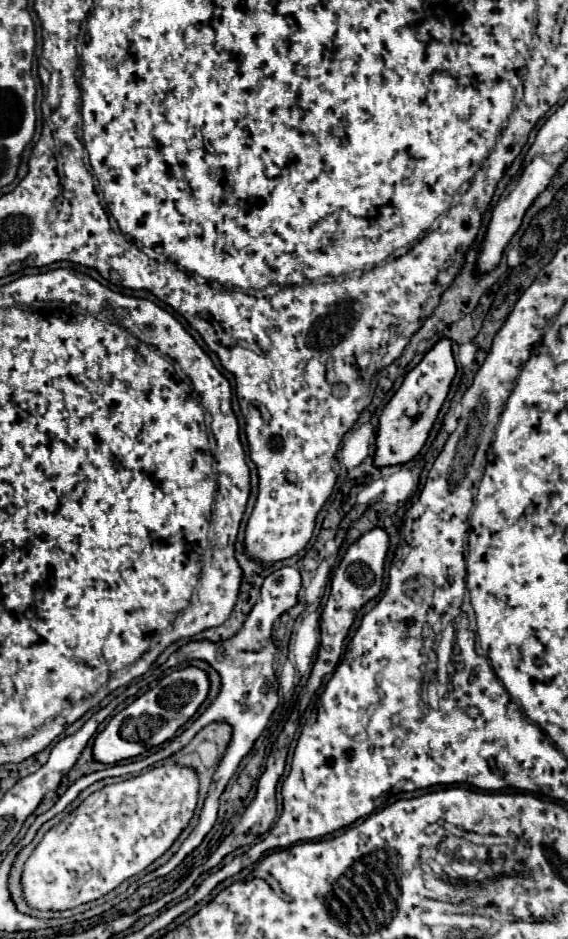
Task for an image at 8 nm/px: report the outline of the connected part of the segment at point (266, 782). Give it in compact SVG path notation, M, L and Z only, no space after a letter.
M267 763L265 765L265 771L257 783L255 799L241 815L239 825L221 840L219 847L209 857L209 861L203 865L203 871L211 870L211 867L215 867L225 855L229 855L231 851L235 851L243 845L251 845L257 837L261 837L263 833L269 831L271 823L277 817L275 787L277 787L279 777L283 775L283 769L285 769L285 763Z

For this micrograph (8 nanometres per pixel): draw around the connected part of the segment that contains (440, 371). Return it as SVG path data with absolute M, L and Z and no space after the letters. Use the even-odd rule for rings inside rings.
M443 337L425 353L421 363L407 373L403 385L397 389L393 399L385 405L379 417L379 431L377 431L377 451L375 451L377 467L407 463L421 451L437 419L439 409L447 399L455 373L457 373L457 367L453 359L451 341Z

